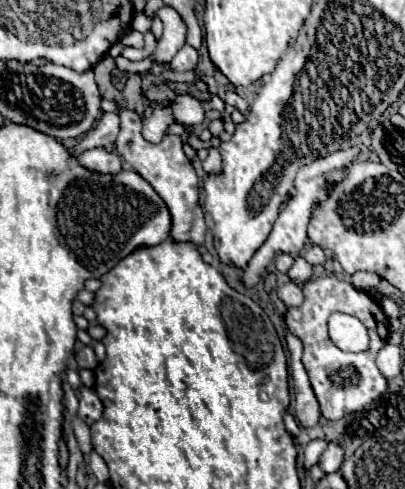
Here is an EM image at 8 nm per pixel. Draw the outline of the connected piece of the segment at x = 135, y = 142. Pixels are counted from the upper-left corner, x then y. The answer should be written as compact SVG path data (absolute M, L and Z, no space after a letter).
M119 105L119 117L121 117L121 133L117 137L117 151L119 155L131 163L131 167L157 191L157 195L165 201L169 213L171 213L171 239L177 239L177 233L181 229L189 231L193 219L203 217L203 209L199 205L199 179L191 165L191 161L185 157L179 135L165 135L159 143L149 143L141 135L141 123L139 115L133 109L125 109Z

